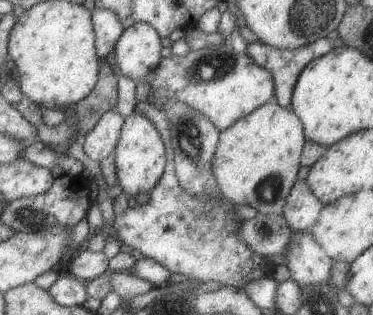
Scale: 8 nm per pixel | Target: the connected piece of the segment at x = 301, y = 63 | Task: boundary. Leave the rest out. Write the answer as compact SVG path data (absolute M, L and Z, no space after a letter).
M320 38L296 49L276 49L256 41L246 44L246 55L257 66L269 71L274 82L273 100L283 108L291 109L291 95L296 77L314 58L333 48L331 40Z

